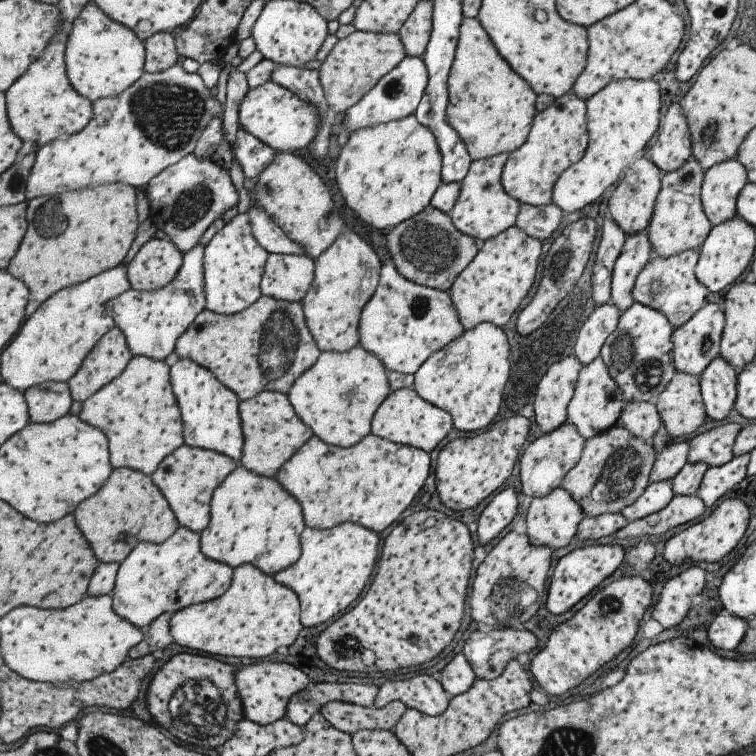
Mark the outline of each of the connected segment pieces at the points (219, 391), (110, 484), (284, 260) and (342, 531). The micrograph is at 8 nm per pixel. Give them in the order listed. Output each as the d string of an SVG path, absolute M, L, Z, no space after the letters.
M188 357L179 358L169 367L172 390L181 410L183 439L190 447L208 449L234 459L239 465L243 432L239 413L241 401L217 376Z
M130 467L113 469L104 486L78 504L73 514L78 528L92 546L93 553L100 563L121 563L138 543L163 543L179 527L178 519L172 512L169 502L162 494L162 491L154 484L151 475L136 471Z
M269 253L261 278L261 293L289 303L300 303L310 290L315 261L306 255Z
M356 523L339 524L329 529L306 527L302 531L300 558L273 577L297 594L303 626L324 624L356 602L372 576L380 552L378 546L379 533Z

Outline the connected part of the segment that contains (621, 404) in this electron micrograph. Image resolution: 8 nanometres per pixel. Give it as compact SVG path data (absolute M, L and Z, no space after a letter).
M601 357L595 358L580 369L573 397L567 406L567 422L572 423L585 439L594 438L617 425L626 403L622 393Z

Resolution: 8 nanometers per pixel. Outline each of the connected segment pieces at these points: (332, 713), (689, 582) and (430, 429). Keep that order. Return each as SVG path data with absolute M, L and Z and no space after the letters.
M330 701L319 712L334 728L352 735L360 729L394 732L396 723L406 709L407 706L400 701L390 702L381 709Z
M691 567L664 582L664 588L658 590L660 598L652 612L652 618L658 620L664 628L678 626L692 608L692 598L696 594L702 594L707 583L705 572L700 567Z
M403 388L391 393L380 404L371 422L371 433L395 443L432 452L452 430L453 418L449 412L430 404L412 388Z

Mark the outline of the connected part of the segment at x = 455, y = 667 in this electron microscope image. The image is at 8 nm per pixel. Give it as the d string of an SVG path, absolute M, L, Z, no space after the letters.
M463 652L454 656L442 670L439 683L451 697L465 693L477 679L474 669L470 666Z

